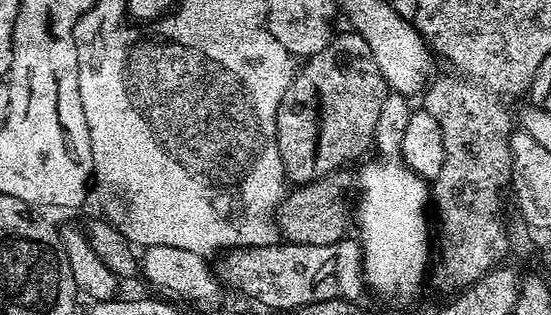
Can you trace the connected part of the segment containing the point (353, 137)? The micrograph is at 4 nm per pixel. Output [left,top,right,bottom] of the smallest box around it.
[305,33,388,171]

